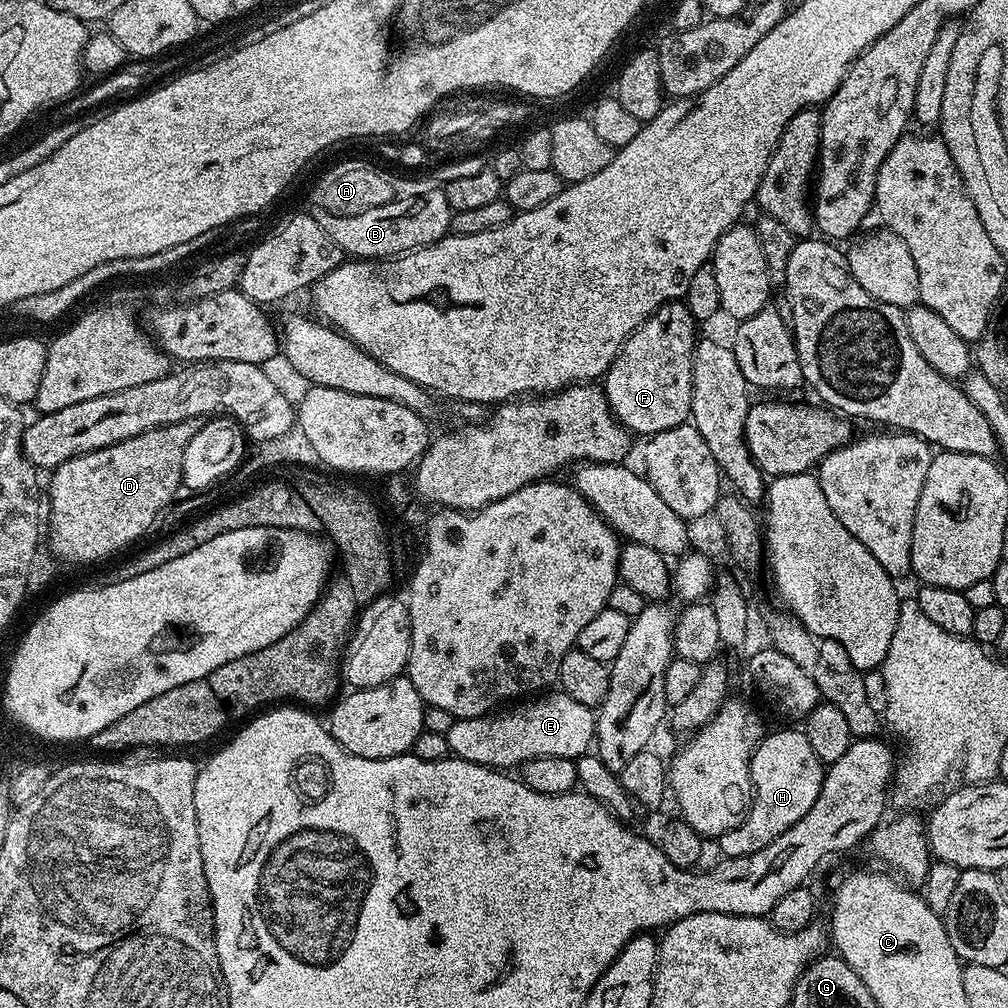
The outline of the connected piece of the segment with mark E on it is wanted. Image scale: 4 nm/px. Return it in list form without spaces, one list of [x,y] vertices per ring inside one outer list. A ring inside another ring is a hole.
[[[552,691],[513,703],[486,716],[453,719],[447,735],[449,753],[457,760],[497,770],[516,770],[534,758],[553,756],[575,760],[585,755],[594,744],[596,712],[582,706],[582,702],[574,702],[574,698],[565,692]]]

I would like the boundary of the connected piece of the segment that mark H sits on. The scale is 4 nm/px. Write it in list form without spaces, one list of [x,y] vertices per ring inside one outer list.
[[[784,728],[781,732],[769,731],[754,750],[750,774],[752,775],[752,809],[734,830],[726,830],[718,838],[725,857],[754,854],[762,846],[770,846],[778,834],[786,834],[818,802],[826,768],[818,754],[810,747],[803,731]]]

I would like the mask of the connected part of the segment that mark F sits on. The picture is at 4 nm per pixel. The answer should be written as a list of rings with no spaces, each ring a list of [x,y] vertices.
[[[669,302],[663,304],[654,314],[650,314],[646,318],[646,322],[642,322],[642,326],[638,326],[630,333],[624,340],[624,345],[620,347],[620,352],[614,358],[614,362],[609,366],[607,372],[602,377],[602,387],[604,389],[604,397],[608,399],[608,405],[615,416],[618,423],[623,428],[627,428],[629,433],[635,434],[636,432],[641,438],[647,438],[655,434],[655,432],[661,432],[662,430],[670,430],[674,426],[685,423],[691,417],[692,414],[692,355],[696,349],[696,342],[698,339],[698,321],[692,317],[687,304],[683,302]]]

